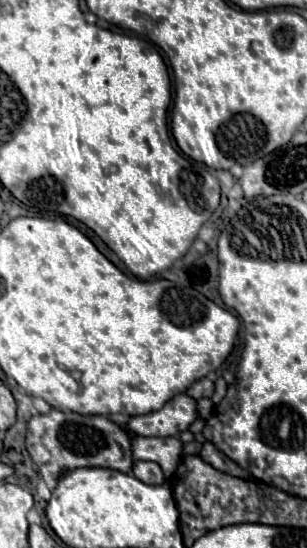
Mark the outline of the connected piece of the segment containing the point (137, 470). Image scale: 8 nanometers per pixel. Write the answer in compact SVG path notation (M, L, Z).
M135 461L131 471L137 479L141 479L143 483L149 483L149 485L161 485L165 481L161 467L153 461Z

